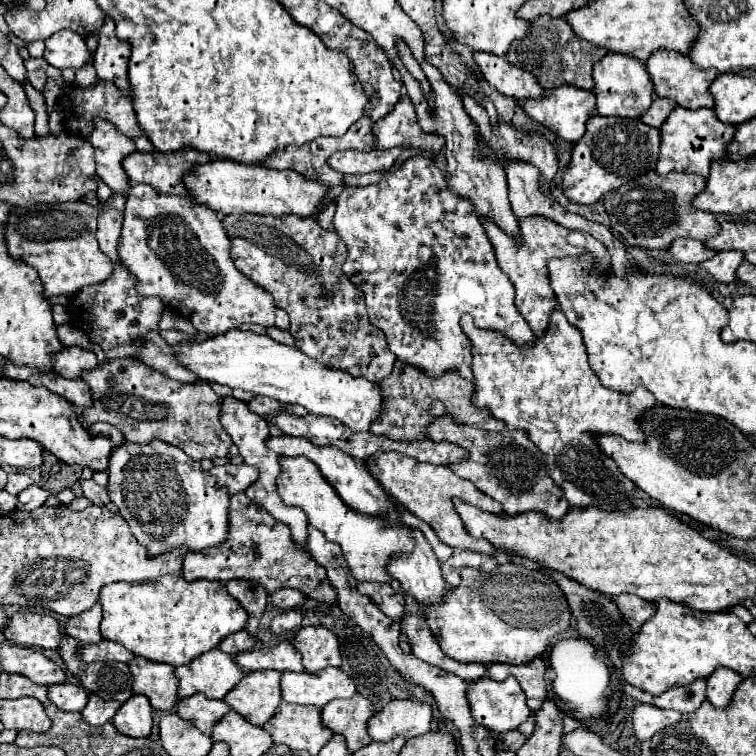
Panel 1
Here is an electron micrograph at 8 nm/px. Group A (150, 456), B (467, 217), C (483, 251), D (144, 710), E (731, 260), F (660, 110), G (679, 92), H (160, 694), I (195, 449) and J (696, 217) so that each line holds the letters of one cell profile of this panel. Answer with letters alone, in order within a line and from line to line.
A
B C
D
E
F
G
H
I
J

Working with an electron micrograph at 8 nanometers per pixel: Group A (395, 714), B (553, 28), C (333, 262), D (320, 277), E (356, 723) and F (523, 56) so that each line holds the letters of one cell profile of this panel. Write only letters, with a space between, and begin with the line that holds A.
A
B F
C D
E

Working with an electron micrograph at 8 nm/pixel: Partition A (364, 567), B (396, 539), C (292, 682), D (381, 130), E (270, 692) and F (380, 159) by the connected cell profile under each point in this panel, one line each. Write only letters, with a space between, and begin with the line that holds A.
A B
C
D
E
F

